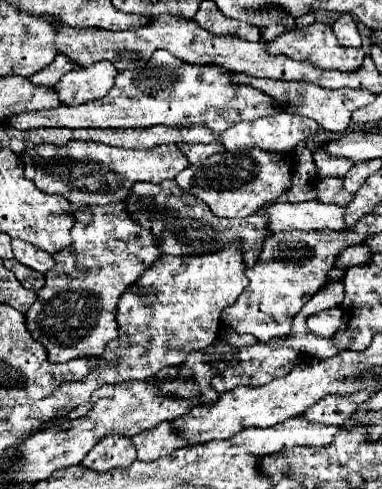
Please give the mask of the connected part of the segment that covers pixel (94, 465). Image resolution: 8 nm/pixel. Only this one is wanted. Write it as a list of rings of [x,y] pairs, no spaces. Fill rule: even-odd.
[[[107,434],[95,444],[95,448],[85,456],[81,464],[85,464],[91,470],[105,472],[117,466],[127,466],[133,458],[135,458],[135,446],[129,436]]]

